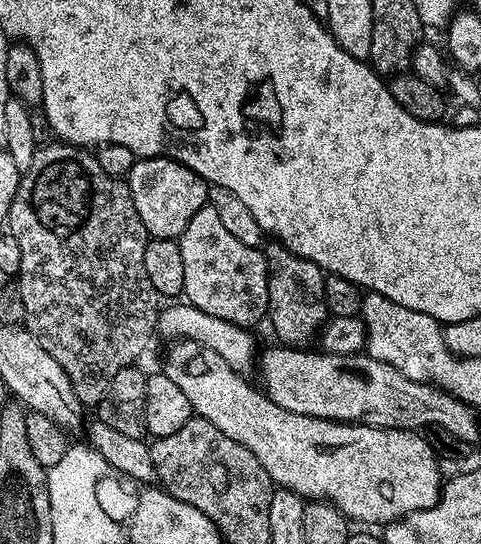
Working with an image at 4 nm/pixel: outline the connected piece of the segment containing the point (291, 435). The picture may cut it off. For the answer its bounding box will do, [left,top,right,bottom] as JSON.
[164,342,444,525]

